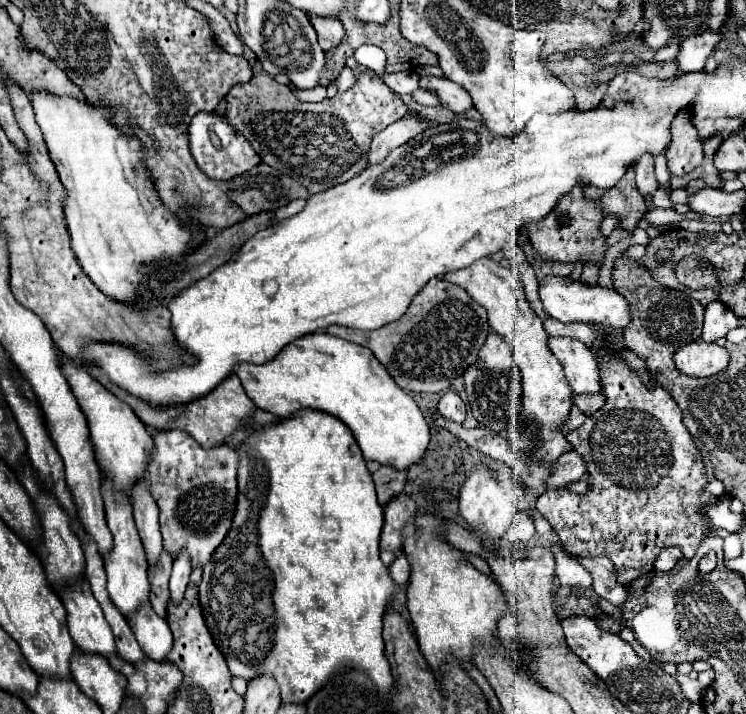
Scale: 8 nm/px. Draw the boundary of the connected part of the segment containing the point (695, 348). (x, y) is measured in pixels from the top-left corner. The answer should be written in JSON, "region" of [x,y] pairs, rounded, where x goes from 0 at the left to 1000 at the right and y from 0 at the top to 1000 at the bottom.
{"region":[[[930,478],[903,494],[906,517],[925,528],[952,528],[976,511],[976,492],[960,480]]]}

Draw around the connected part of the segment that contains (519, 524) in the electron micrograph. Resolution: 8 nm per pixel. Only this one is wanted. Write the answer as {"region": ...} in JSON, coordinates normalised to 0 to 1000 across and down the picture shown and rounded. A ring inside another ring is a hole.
{"region":[[[694,718],[692,730],[686,730],[681,749],[676,752],[676,761],[684,761],[694,770],[705,769],[708,758],[716,752],[716,730],[705,718]]]}

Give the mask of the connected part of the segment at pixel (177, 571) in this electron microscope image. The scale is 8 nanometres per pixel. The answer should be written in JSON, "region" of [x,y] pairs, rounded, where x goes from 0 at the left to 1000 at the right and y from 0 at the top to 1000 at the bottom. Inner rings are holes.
{"region":[[[241,775],[239,783],[233,783],[233,794],[231,794],[231,805],[228,805],[228,842],[241,845],[255,811],[255,800],[257,791],[252,786],[252,775]]]}

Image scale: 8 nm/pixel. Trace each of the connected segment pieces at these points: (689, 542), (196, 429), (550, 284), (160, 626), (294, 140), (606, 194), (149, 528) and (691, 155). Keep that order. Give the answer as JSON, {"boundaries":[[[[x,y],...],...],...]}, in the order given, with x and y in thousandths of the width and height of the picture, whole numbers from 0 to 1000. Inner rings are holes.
{"boundaries":[[[[802,494],[804,503],[810,506],[810,556],[812,556],[812,564],[807,573],[802,573],[799,578],[794,578],[791,584],[786,584],[783,595],[777,601],[769,601],[769,604],[761,604],[759,615],[761,620],[767,623],[767,629],[780,640],[786,657],[788,657],[788,679],[791,685],[783,690],[783,693],[772,693],[767,688],[756,688],[756,690],[737,690],[732,688],[727,696],[721,696],[721,716],[727,718],[727,724],[745,741],[745,746],[751,749],[753,755],[753,763],[756,769],[769,777],[769,780],[815,780],[820,789],[823,789],[823,803],[826,803],[826,814],[828,819],[845,819],[847,814],[853,814],[855,808],[861,805],[869,805],[874,800],[874,791],[879,786],[879,780],[885,777],[887,769],[893,766],[909,766],[914,772],[914,780],[917,783],[928,783],[933,777],[933,769],[938,766],[941,755],[946,749],[965,749],[965,752],[976,752],[976,744],[971,741],[957,741],[952,735],[952,727],[944,716],[944,710],[949,707],[960,707],[962,704],[962,696],[960,693],[946,693],[944,685],[949,679],[949,668],[946,668],[946,657],[944,657],[944,648],[938,643],[938,629],[933,626],[928,609],[922,606],[922,601],[917,598],[914,592],[914,578],[912,578],[912,570],[901,562],[898,550],[893,550],[887,542],[879,539],[879,545],[863,545],[861,534],[855,534],[855,528],[850,522],[842,522],[842,517],[836,517],[836,511],[831,511],[831,506],[826,506],[826,500],[815,500],[815,494]]],[[[121,522],[121,525],[126,531],[131,531],[142,545],[147,545],[158,559],[172,564],[196,598],[204,598],[212,604],[225,604],[225,601],[249,604],[273,629],[300,623],[314,609],[314,604],[322,598],[322,592],[343,578],[343,567],[332,559],[332,553],[324,545],[324,536],[316,525],[311,525],[308,531],[295,536],[284,550],[279,550],[279,556],[268,556],[268,562],[260,562],[260,567],[247,567],[247,573],[198,573],[198,567],[193,567],[193,562],[182,562],[182,556],[172,556],[172,550],[161,550],[161,545],[155,545],[153,539],[145,539],[145,534],[139,534],[139,528],[134,528],[134,522]]],[[[735,388],[724,402],[724,419],[727,419],[729,436],[735,436],[737,444],[753,452],[786,452],[786,455],[799,452],[799,455],[820,458],[826,464],[836,464],[847,452],[845,424],[828,408],[818,408],[802,399],[783,399],[777,394]]],[[[193,847],[193,853],[188,853],[172,873],[196,920],[214,929],[223,926],[223,917],[231,909],[231,884],[223,867],[212,864],[201,847]]],[[[475,99],[475,105],[477,105],[475,122],[466,125],[466,127],[461,127],[461,130],[453,130],[448,139],[434,139],[432,144],[405,144],[405,141],[399,141],[399,139],[394,136],[391,127],[386,127],[383,119],[370,116],[359,102],[349,102],[349,105],[338,108],[332,116],[327,116],[327,119],[314,119],[314,122],[306,127],[306,133],[303,133],[303,161],[300,161],[300,164],[306,167],[306,172],[308,172],[319,186],[324,186],[324,189],[335,197],[335,203],[340,206],[340,211],[351,220],[351,225],[354,225],[357,231],[365,231],[367,237],[375,237],[375,242],[381,242],[381,245],[397,248],[397,254],[402,254],[402,259],[408,259],[416,270],[434,268],[434,265],[442,265],[445,259],[456,259],[456,256],[461,256],[461,254],[466,254],[466,251],[472,251],[475,245],[485,242],[485,239],[491,237],[491,231],[493,231],[491,220],[493,220],[493,203],[496,203],[499,192],[501,192],[504,186],[509,186],[512,181],[517,181],[523,172],[539,167],[542,158],[547,155],[547,150],[536,141],[536,136],[534,136],[523,122],[517,122],[517,119],[509,113],[509,108],[504,108],[504,105],[499,105],[499,102],[480,105],[477,99]]],[[[839,239],[839,245],[828,254],[826,262],[807,268],[807,265],[791,259],[783,268],[788,270],[788,276],[804,282],[804,287],[810,290],[812,298],[834,301],[831,318],[836,318],[836,321],[853,321],[853,312],[866,298],[863,276],[855,270],[853,256],[850,256],[850,239]]],[[[188,674],[182,685],[177,685],[177,710],[180,710],[180,730],[198,780],[201,791],[209,791],[217,775],[217,752],[212,735],[212,707],[198,688],[198,679]]],[[[914,153],[906,158],[901,169],[901,197],[893,211],[895,239],[906,245],[917,245],[938,231],[941,225],[941,195],[928,172],[928,158]]]]}

